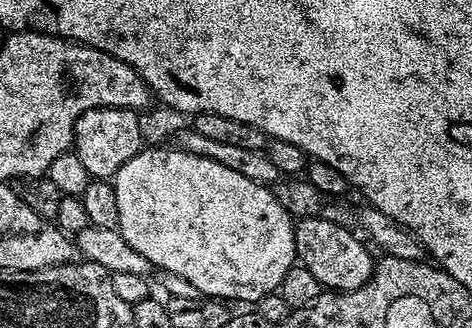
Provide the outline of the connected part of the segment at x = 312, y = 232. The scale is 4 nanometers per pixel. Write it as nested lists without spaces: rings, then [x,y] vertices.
[[[300,218],[295,222],[295,257],[305,268],[309,268],[309,272],[313,272],[313,276],[317,276],[320,287],[328,291],[338,292],[361,288],[361,284],[365,284],[371,273],[375,271],[376,259],[371,258],[370,252],[367,251],[368,243],[358,233],[355,233],[356,235],[351,233],[355,232],[346,226],[338,226],[320,218]]]

